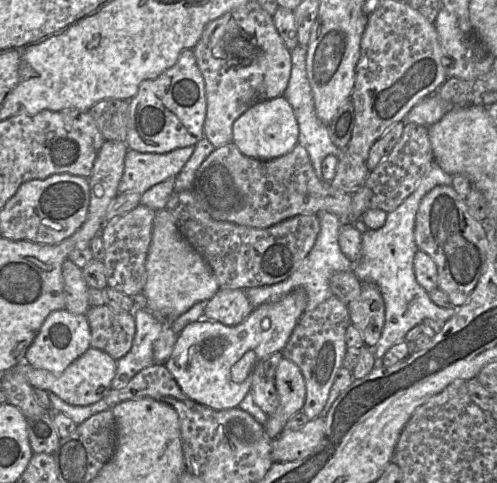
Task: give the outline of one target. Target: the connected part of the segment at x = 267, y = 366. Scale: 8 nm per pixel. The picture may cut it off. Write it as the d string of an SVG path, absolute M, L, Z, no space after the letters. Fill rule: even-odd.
M276 352L258 361L254 367L251 393L254 402L268 415L273 414L279 405L276 370L282 359L282 353Z

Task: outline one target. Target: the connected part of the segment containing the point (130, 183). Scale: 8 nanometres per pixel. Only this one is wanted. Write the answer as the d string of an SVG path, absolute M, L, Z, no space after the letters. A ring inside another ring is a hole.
M194 147L177 148L167 153L142 153L128 149L118 192L142 195L152 186L175 178L191 157Z

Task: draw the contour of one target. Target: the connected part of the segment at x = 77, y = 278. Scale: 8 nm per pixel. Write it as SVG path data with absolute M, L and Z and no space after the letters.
M66 259L62 265L64 282L65 309L73 314L86 315L90 308L86 284L82 269Z

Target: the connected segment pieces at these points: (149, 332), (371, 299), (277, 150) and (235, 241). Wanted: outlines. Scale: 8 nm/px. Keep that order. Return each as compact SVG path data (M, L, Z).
M134 309L135 335L128 353L116 361L112 389L121 389L142 369L154 365L153 343L163 325L147 310Z
M362 283L359 296L348 304L350 324L362 334L364 344L374 348L385 324L385 303L373 283Z
M284 96L251 106L233 123L232 142L245 156L273 160L289 153L298 144L299 127L293 108Z
M193 190L173 192L166 204L176 227L202 255L220 288L243 289L273 285L289 278L313 248L320 231L316 215L297 215L268 228L216 221L199 205Z

